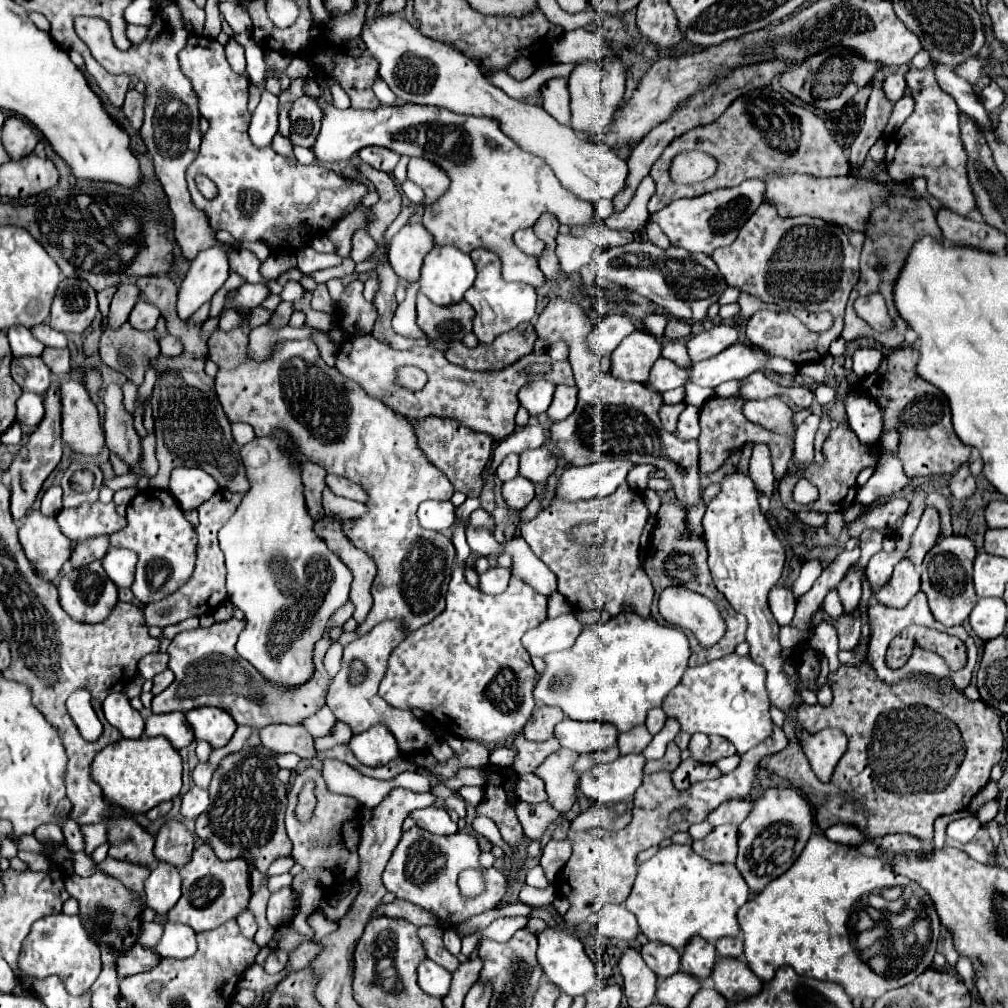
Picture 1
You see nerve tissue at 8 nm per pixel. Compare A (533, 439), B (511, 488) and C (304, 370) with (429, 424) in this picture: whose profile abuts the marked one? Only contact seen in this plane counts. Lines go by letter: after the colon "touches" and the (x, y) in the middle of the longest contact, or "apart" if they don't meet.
A: touches (492, 450)
B: apart
C: touches (429, 459)

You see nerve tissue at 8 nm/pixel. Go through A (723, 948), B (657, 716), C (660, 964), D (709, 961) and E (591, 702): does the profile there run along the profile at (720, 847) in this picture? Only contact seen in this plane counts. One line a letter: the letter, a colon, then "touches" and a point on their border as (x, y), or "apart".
A: apart
B: apart
C: apart
D: apart
E: apart

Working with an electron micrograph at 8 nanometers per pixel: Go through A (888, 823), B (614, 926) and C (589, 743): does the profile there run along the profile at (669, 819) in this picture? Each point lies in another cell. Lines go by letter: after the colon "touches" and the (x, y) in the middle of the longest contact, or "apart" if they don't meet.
A: touches (774, 754)
B: touches (611, 903)
C: apart

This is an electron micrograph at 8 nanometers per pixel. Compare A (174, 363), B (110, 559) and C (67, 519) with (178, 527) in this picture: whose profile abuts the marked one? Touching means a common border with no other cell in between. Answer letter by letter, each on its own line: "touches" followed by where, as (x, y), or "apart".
A: touches (158, 487)
B: touches (136, 560)
C: touches (121, 529)

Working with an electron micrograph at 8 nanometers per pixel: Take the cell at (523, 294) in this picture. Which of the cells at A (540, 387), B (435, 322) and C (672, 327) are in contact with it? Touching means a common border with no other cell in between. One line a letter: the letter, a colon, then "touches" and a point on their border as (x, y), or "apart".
A: apart
B: touches (472, 309)
C: apart

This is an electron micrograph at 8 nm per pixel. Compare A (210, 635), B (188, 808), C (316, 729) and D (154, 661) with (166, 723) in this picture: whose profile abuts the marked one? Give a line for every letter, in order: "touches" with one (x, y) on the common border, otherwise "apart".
A: touches (167, 712)
B: apart
C: apart
D: apart

